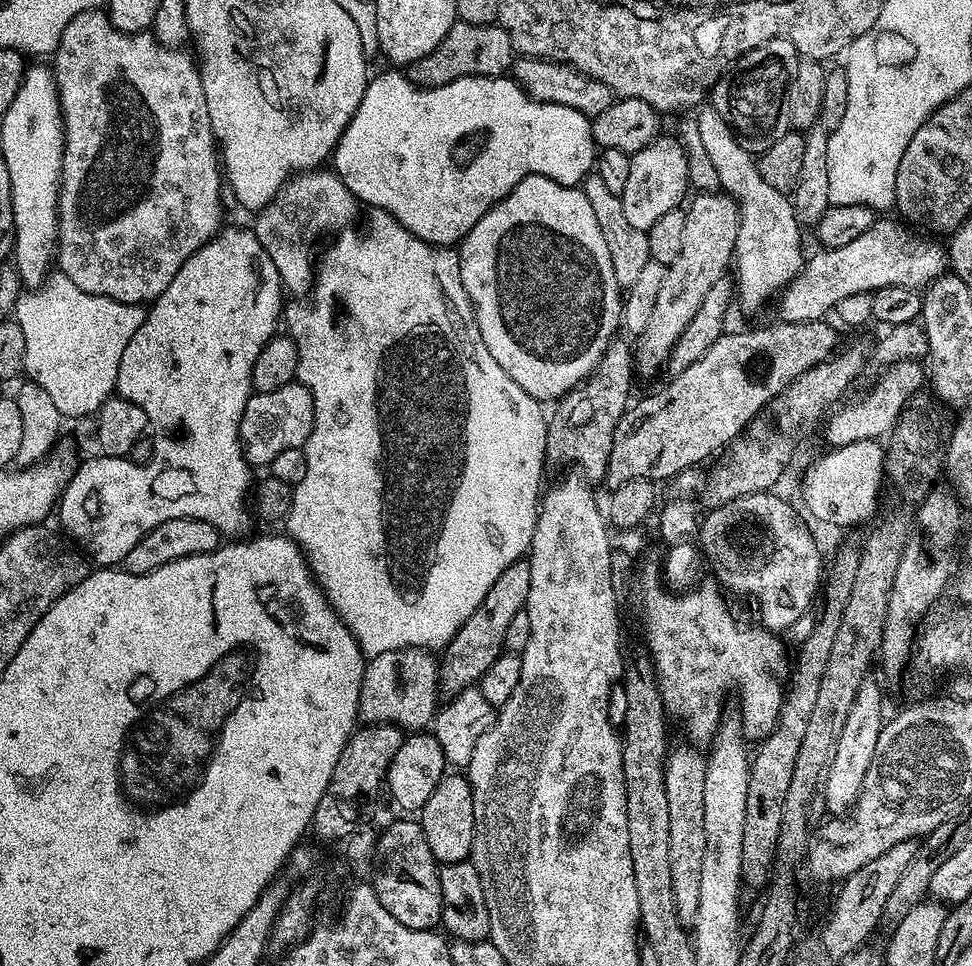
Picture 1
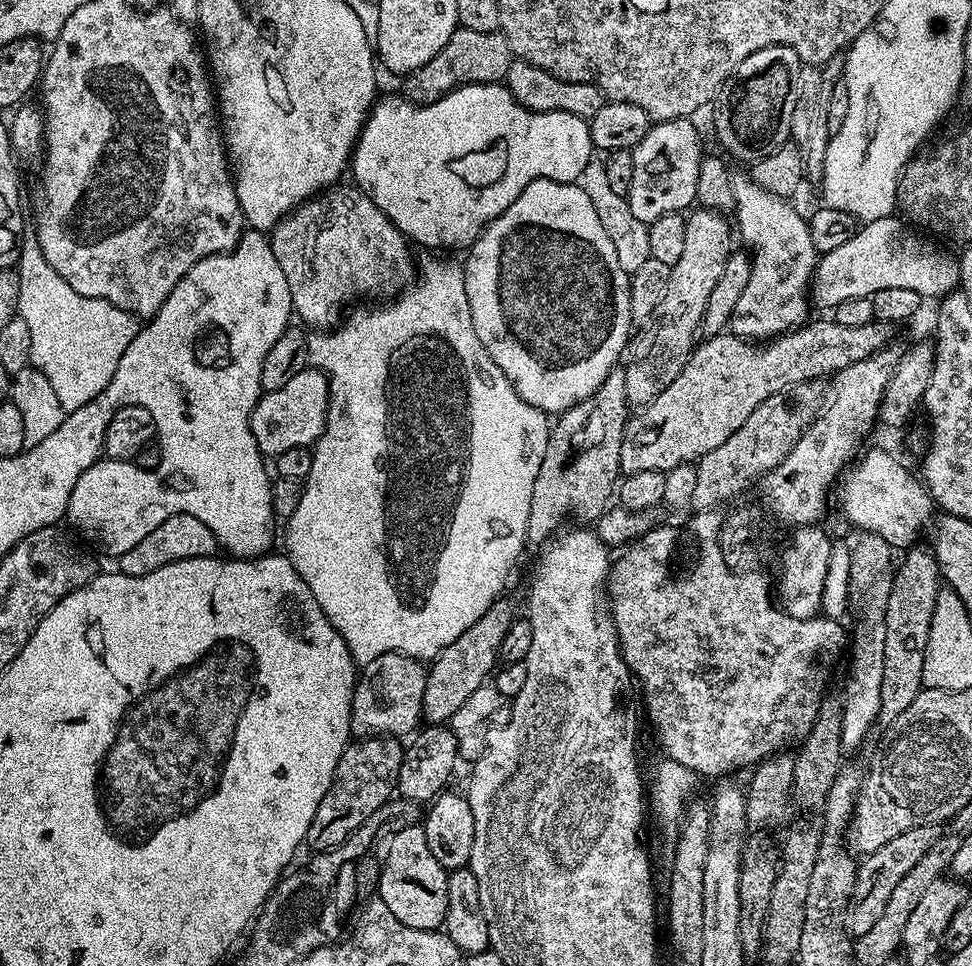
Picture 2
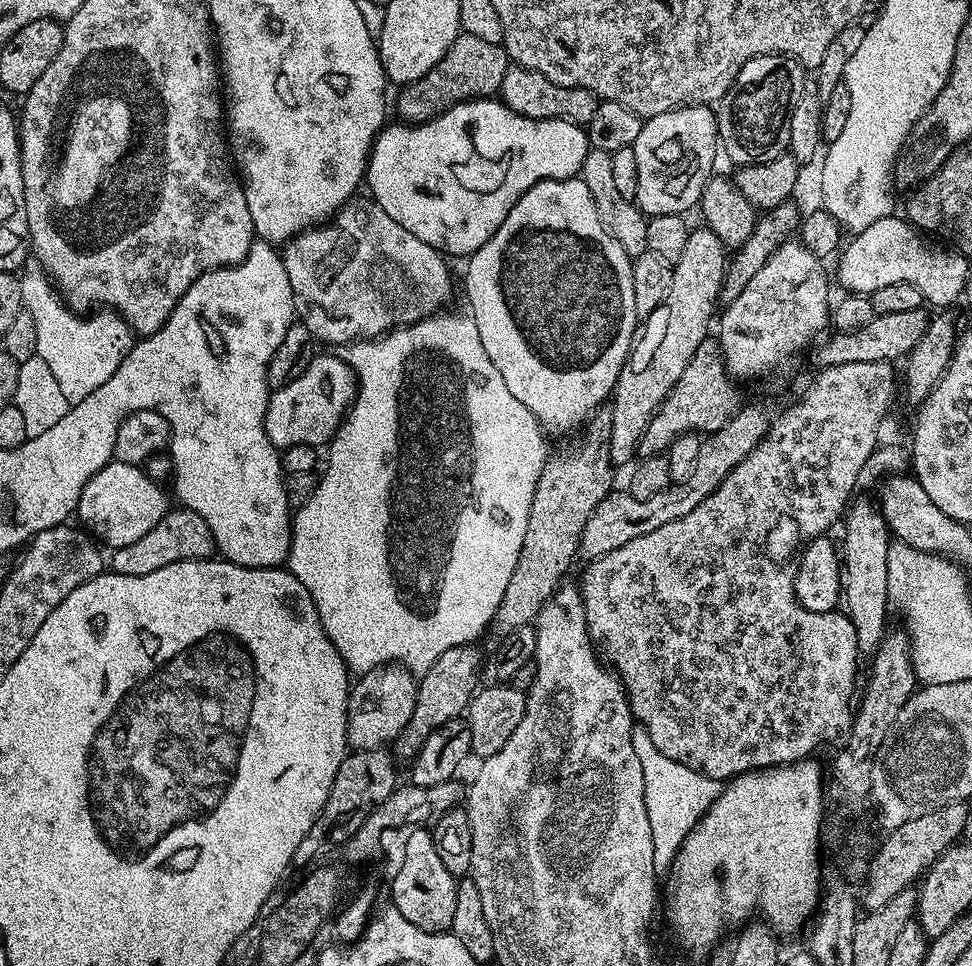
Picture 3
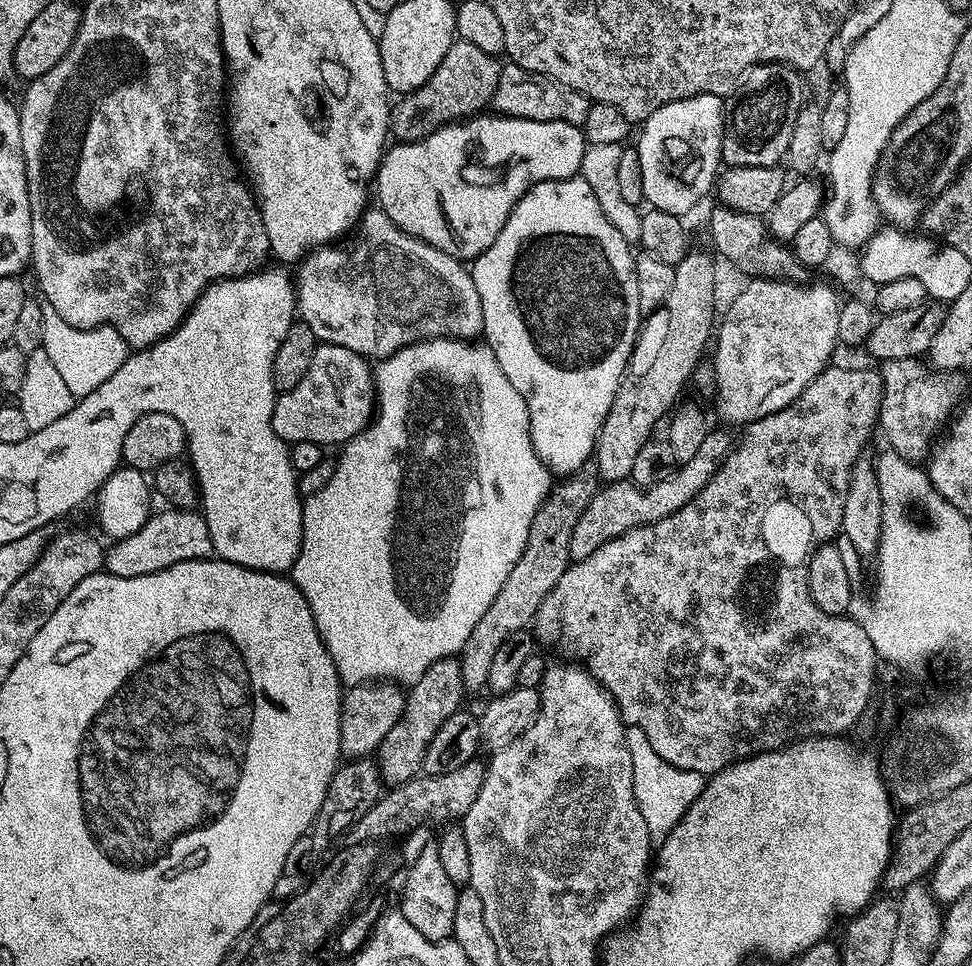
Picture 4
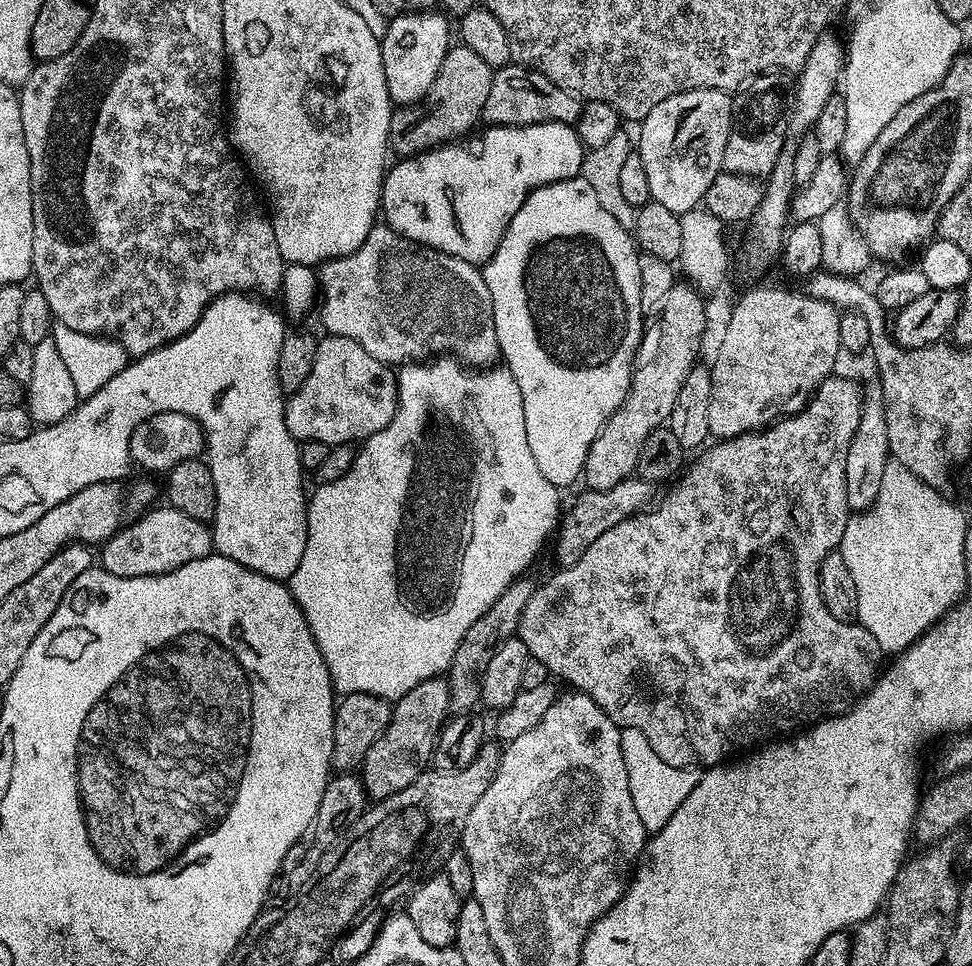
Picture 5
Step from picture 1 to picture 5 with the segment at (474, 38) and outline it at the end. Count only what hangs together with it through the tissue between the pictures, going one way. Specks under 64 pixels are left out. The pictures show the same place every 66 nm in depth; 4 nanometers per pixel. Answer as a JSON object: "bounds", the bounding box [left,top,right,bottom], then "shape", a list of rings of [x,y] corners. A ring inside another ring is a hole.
{"bounds":[388,47,493,158],"shape":[[[449,47],[442,66],[438,66],[438,78],[434,78],[434,86],[430,86],[428,93],[416,104],[405,104],[393,111],[388,135],[391,151],[400,158],[417,156],[467,137],[481,123],[482,106],[486,106],[486,97],[490,94],[493,71],[474,50]]]}

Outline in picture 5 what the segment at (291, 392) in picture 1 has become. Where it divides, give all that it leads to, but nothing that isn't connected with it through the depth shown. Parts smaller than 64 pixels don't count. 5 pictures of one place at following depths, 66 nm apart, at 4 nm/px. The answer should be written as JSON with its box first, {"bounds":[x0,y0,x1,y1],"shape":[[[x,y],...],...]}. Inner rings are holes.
{"bounds":[284,338,396,446],"shape":[[[354,338],[321,339],[306,382],[284,401],[286,430],[298,442],[313,440],[330,446],[363,442],[392,421],[396,413],[396,377],[389,365],[370,358]]]}

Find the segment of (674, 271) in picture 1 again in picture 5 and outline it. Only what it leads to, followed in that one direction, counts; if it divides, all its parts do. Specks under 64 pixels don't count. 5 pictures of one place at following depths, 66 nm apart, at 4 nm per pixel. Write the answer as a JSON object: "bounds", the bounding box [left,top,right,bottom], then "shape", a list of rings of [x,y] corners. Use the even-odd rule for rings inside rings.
{"bounds":[582,282,708,491],"shape":[[[676,282],[659,311],[647,321],[632,363],[630,390],[586,454],[582,480],[591,491],[610,490],[610,486],[629,479],[636,471],[638,454],[642,454],[642,442],[650,438],[655,428],[667,425],[674,402],[678,402],[678,394],[682,394],[682,382],[686,382],[686,374],[690,374],[699,361],[696,359],[700,356],[700,343],[708,328],[704,300],[692,284]]]}

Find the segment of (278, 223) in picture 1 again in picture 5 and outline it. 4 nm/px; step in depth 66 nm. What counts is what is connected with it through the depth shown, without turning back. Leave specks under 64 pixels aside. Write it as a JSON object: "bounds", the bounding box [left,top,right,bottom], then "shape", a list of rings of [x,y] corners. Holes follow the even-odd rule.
{"bounds":[318,222,501,366],"shape":[[[383,222],[373,224],[370,234],[366,234],[366,242],[358,246],[358,250],[349,256],[339,256],[336,260],[325,260],[318,268],[318,312],[320,320],[324,323],[325,333],[328,336],[345,336],[354,338],[370,358],[378,358],[378,362],[389,366],[400,366],[405,362],[424,362],[433,354],[447,354],[468,366],[492,366],[501,359],[498,346],[498,334],[494,330],[494,310],[490,290],[486,290],[483,271],[477,265],[466,262],[457,256],[427,248],[425,244],[416,244],[400,236],[394,229]]]}

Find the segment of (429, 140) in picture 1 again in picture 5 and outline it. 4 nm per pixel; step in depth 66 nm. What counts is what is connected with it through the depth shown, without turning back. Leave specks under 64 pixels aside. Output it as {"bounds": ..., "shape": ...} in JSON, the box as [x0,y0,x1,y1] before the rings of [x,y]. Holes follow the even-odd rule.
{"bounds":[380,122,586,266],"shape":[[[550,122],[549,124],[518,126],[517,128],[497,128],[495,126],[488,126],[483,130],[485,132],[477,131],[467,138],[461,138],[451,144],[445,144],[438,148],[431,148],[429,152],[397,159],[395,163],[385,171],[384,185],[380,191],[380,206],[382,209],[383,223],[394,229],[400,236],[404,236],[408,240],[413,240],[416,244],[425,244],[427,248],[433,248],[439,252],[457,256],[477,266],[483,266],[488,263],[489,258],[498,250],[498,242],[502,242],[502,234],[506,234],[506,226],[510,226],[510,218],[514,218],[514,214],[518,214],[522,202],[526,202],[526,198],[530,193],[547,184],[553,184],[559,180],[569,180],[570,178],[580,175],[580,167],[584,161],[586,149],[584,143],[578,138],[578,134],[573,125]]]}

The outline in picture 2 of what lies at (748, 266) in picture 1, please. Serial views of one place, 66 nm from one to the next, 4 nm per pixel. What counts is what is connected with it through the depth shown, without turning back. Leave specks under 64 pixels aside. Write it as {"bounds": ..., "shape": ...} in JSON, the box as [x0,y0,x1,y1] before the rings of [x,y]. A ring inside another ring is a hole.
{"bounds":[730,171,818,342],"shape":[[[733,171],[735,227],[738,236],[757,244],[751,257],[752,269],[742,298],[732,314],[730,331],[749,342],[767,342],[800,327],[809,319],[810,285],[815,274],[818,253],[810,242],[808,221],[791,208],[783,196],[770,194],[754,183],[747,171]]]}

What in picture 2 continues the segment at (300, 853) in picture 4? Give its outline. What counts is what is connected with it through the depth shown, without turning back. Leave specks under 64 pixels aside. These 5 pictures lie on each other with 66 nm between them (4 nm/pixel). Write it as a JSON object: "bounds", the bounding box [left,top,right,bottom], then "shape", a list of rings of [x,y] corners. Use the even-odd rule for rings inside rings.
{"bounds":[306,736,405,854],"shape":[[[394,736],[356,738],[345,746],[334,770],[330,790],[326,790],[322,802],[318,802],[318,814],[314,814],[314,822],[310,822],[306,844],[313,848],[313,853],[319,854],[337,847],[346,834],[357,832],[370,814],[393,799],[404,750],[405,745]]]}

